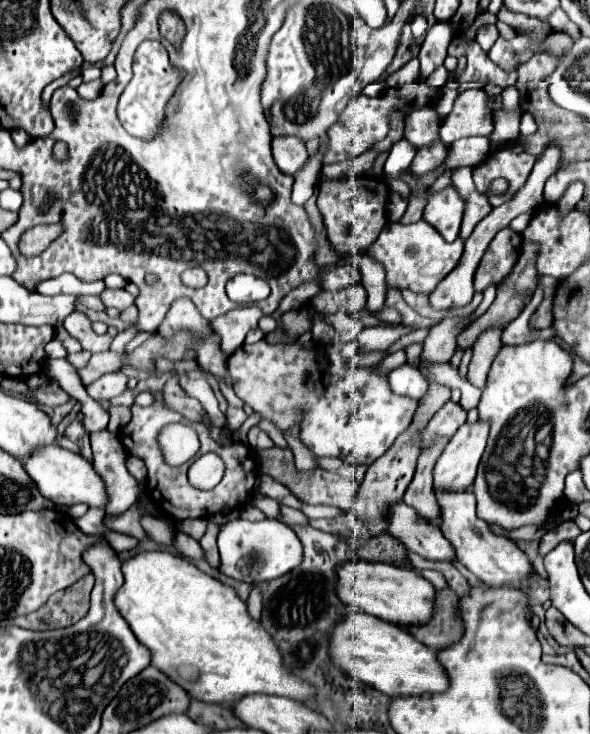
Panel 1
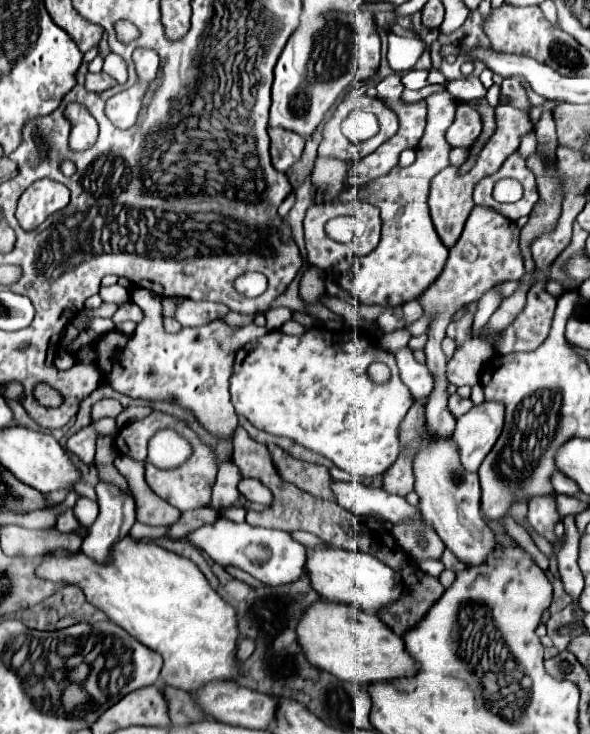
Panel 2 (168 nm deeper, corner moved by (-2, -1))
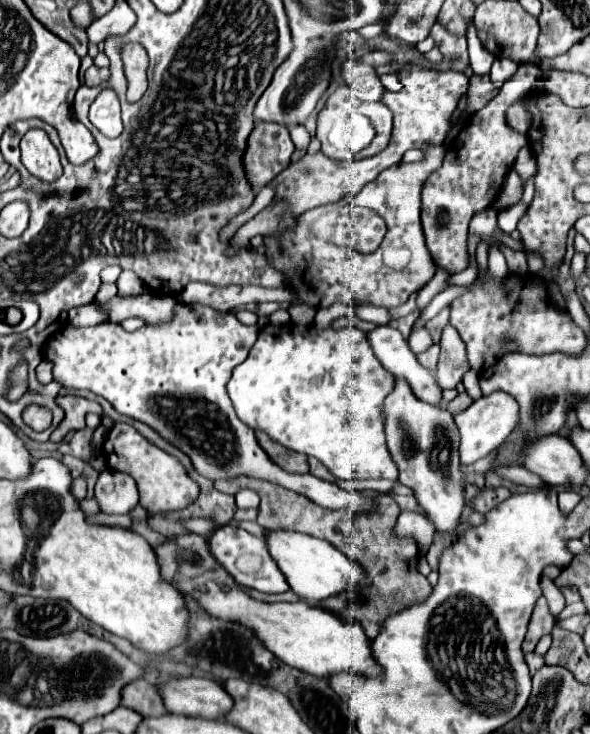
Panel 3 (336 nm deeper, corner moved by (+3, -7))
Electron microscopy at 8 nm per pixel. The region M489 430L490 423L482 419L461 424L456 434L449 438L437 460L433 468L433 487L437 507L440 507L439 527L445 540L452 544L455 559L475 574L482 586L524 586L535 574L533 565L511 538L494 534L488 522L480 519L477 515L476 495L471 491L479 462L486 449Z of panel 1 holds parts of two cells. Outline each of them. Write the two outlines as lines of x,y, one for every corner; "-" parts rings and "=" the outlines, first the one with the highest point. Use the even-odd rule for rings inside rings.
482,419
474,423
461,424
456,434
449,438
447,446
444,447
440,459
433,468
433,487
435,489
452,489
452,491
471,489
475,476
477,476
479,462
486,449
489,430
490,423
=
435,489
434,495
437,500
437,507
440,507
439,527
445,540
452,544
456,560
478,578
478,581
485,587
499,587
505,585
524,586
527,580
534,576
533,565
529,562
526,554
511,538
498,536
490,529
490,525
477,515
477,500
474,491
452,491
452,489

